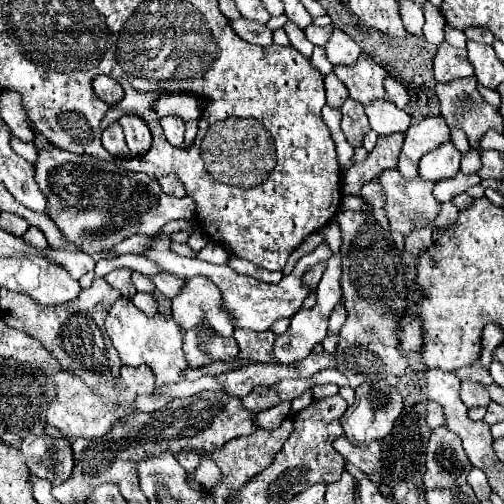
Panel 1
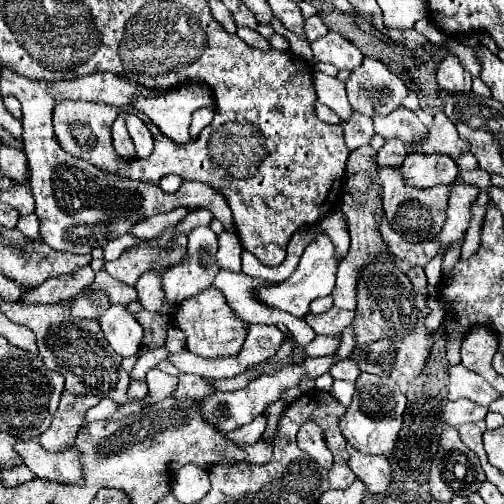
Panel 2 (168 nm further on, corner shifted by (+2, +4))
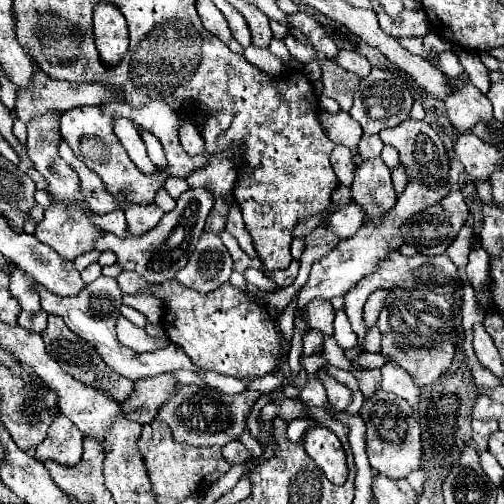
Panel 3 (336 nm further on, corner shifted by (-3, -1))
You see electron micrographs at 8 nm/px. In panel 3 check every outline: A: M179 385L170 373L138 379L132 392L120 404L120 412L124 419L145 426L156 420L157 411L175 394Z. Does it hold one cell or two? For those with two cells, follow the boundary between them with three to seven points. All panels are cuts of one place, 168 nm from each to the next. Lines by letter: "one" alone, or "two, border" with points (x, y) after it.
A: one

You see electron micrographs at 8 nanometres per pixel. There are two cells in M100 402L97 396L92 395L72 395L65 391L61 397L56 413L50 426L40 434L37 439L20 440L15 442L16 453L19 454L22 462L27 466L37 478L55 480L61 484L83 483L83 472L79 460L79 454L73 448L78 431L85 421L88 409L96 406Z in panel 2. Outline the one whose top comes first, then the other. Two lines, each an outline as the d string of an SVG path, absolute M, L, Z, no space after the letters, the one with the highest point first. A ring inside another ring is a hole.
M65 391L50 426L37 437L37 442L52 452L73 447L88 409L100 402L97 396L72 395Z
M37 439L15 442L16 453L37 478L55 480L61 484L83 483L79 454L73 447L57 452L45 450Z

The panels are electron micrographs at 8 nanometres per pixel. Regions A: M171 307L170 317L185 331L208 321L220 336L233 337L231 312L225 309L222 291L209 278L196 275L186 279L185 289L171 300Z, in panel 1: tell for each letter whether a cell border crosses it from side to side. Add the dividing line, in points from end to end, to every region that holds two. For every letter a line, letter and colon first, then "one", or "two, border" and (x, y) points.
A: one

